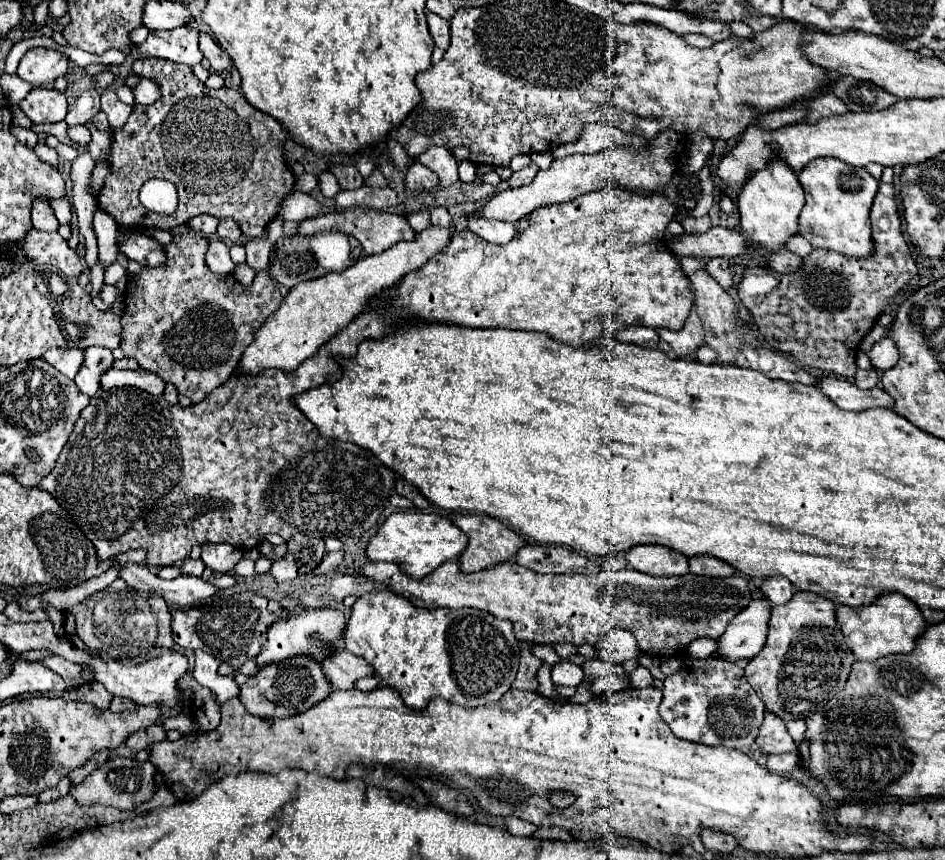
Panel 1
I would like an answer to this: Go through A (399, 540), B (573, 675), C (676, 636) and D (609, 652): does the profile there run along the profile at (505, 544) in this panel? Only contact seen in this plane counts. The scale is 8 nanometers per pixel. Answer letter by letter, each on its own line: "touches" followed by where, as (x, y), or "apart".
A: touches (462, 532)
B: apart
C: touches (479, 570)
D: apart

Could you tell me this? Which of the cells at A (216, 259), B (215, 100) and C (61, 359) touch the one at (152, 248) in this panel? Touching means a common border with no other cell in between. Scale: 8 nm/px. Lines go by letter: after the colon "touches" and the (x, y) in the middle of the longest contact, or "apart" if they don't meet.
A: apart
B: touches (132, 230)
C: apart

